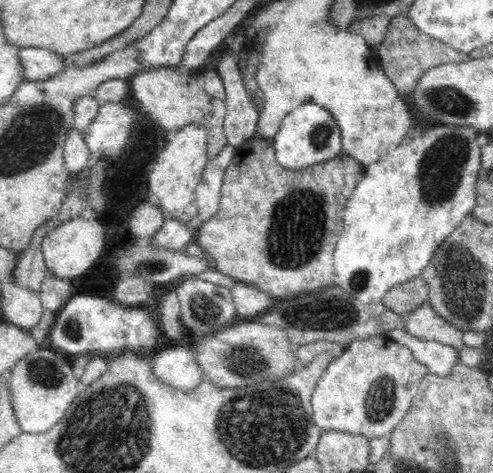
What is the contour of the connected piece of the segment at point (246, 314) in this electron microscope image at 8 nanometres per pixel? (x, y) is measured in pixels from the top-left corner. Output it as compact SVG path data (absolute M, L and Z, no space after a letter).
M237 281L230 290L239 320L256 320L276 303L268 293L240 281Z

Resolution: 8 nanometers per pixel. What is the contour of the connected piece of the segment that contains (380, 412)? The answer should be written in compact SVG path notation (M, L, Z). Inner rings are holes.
M381 335L368 340L353 340L318 379L311 398L314 423L322 431L364 435L370 441L390 435L404 420L420 381L428 373L429 368L420 364L407 346L392 339Z

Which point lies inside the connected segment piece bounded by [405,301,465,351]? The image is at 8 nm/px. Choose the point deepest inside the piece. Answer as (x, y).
(424, 323)

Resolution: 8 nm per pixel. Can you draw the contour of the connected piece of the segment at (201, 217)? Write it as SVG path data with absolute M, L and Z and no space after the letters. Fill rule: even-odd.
M222 150L216 158L209 160L204 168L202 181L195 193L196 203L199 204L197 223L208 222L218 212L225 172L231 164L230 151Z

